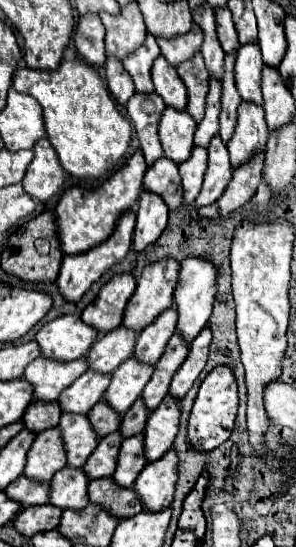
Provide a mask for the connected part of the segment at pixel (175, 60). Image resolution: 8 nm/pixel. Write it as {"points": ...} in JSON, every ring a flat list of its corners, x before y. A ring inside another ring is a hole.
{"points":[[192,25,190,33,170,39,158,39,158,45,162,49,162,55,168,59,168,63,178,67,182,61,188,61,196,51,200,51,202,29,198,25]]}

